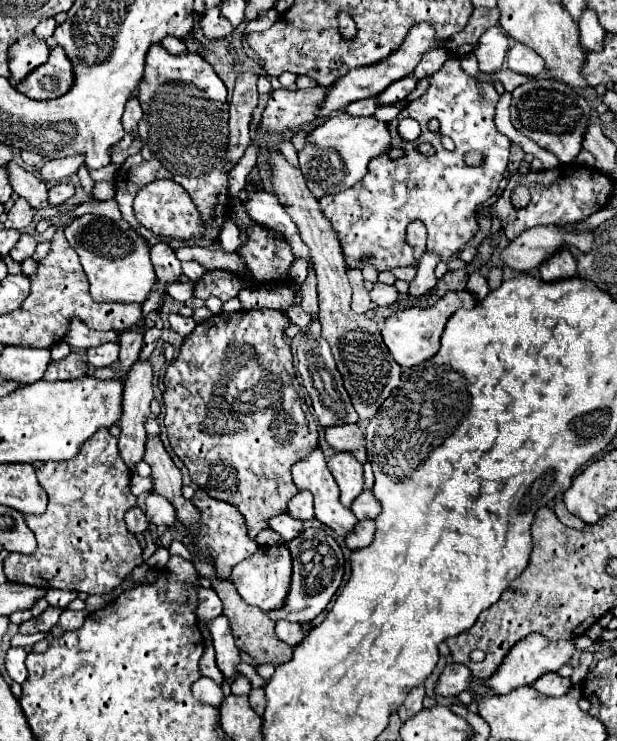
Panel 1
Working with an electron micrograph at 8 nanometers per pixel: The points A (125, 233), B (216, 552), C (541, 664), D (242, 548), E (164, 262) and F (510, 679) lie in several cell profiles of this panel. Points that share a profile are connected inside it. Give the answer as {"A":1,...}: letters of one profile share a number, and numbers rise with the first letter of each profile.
{"A":1,"B":2,"C":3,"D":2,"E":4,"F":3}

